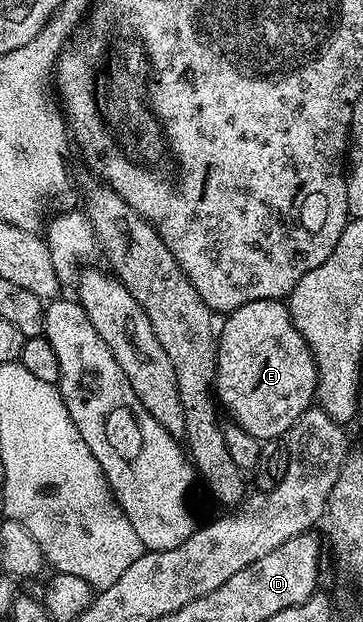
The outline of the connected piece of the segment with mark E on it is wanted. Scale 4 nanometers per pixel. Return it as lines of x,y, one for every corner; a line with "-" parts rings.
270,298
257,300
232,310
222,319
217,334
214,393
222,409
231,413
230,421
245,428
249,436
260,440
279,440
292,424
307,410
312,409
319,388
319,373
307,341
291,322
291,314
282,301

